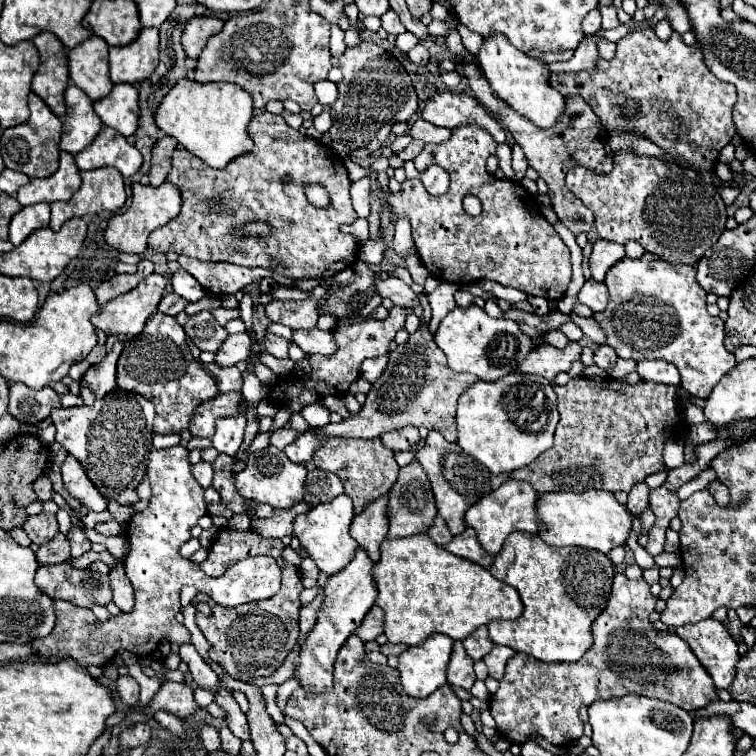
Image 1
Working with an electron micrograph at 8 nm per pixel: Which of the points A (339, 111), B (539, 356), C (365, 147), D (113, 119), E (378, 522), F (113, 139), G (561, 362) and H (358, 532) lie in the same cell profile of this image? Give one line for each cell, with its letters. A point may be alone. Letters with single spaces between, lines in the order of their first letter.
A C
B G
D
E H
F

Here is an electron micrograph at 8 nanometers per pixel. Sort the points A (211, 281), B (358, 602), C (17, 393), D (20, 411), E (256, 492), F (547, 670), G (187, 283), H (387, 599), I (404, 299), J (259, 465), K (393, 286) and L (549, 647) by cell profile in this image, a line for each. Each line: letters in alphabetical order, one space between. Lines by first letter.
A
B
C D
E J
F
G
H
I K
L

